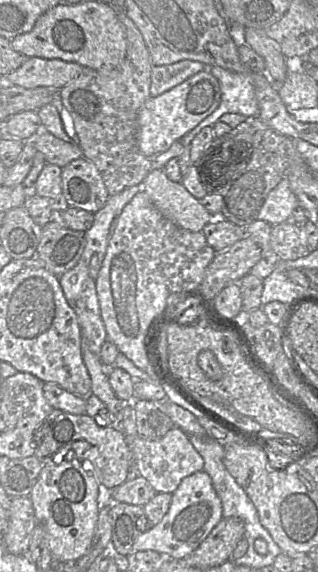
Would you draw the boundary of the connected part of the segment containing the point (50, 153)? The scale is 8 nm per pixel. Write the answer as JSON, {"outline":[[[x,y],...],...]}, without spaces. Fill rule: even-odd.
{"outline":[[[41,131],[32,141],[36,150],[45,156],[47,163],[60,168],[83,157],[83,152],[78,145],[59,139],[47,131]]]}

